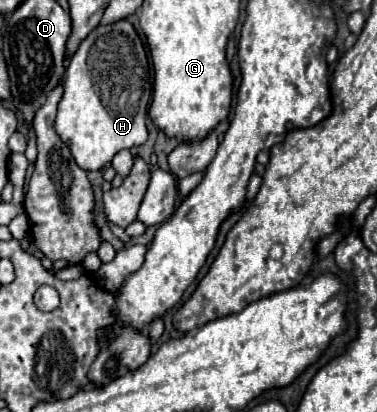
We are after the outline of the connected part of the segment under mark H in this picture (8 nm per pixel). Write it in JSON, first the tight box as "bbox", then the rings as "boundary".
{"bbox":[55,20,151,170],"boundary":[[[129,20],[99,24],[77,48],[65,72],[65,94],[59,102],[55,130],[83,170],[101,170],[121,148],[147,140],[147,106],[151,100],[149,60]]]}

